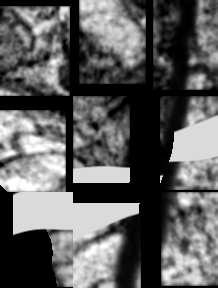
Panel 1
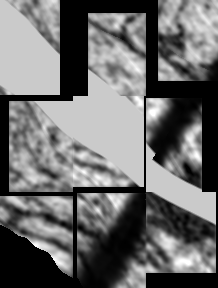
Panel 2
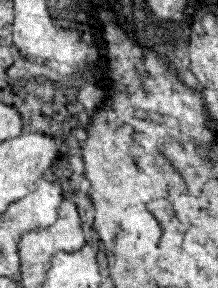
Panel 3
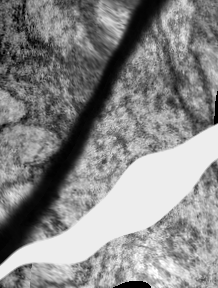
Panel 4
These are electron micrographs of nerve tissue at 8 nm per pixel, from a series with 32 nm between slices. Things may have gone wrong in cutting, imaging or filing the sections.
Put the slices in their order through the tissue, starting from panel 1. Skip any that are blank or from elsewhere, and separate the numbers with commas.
1, 2, 3, 4

